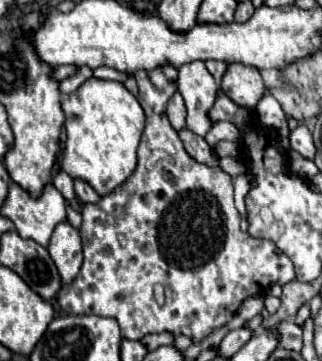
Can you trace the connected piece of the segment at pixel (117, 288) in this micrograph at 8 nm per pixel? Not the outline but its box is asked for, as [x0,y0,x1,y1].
[57,67,295,343]

